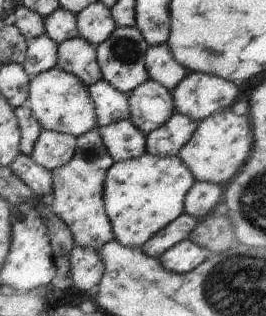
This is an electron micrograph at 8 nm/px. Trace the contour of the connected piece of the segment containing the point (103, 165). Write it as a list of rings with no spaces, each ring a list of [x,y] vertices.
[[[100,127],[78,137],[77,141],[74,159],[63,167],[50,171],[54,185],[51,207],[70,227],[77,246],[100,250],[100,247],[116,240],[104,200],[108,169],[115,165],[116,159],[108,151]]]

